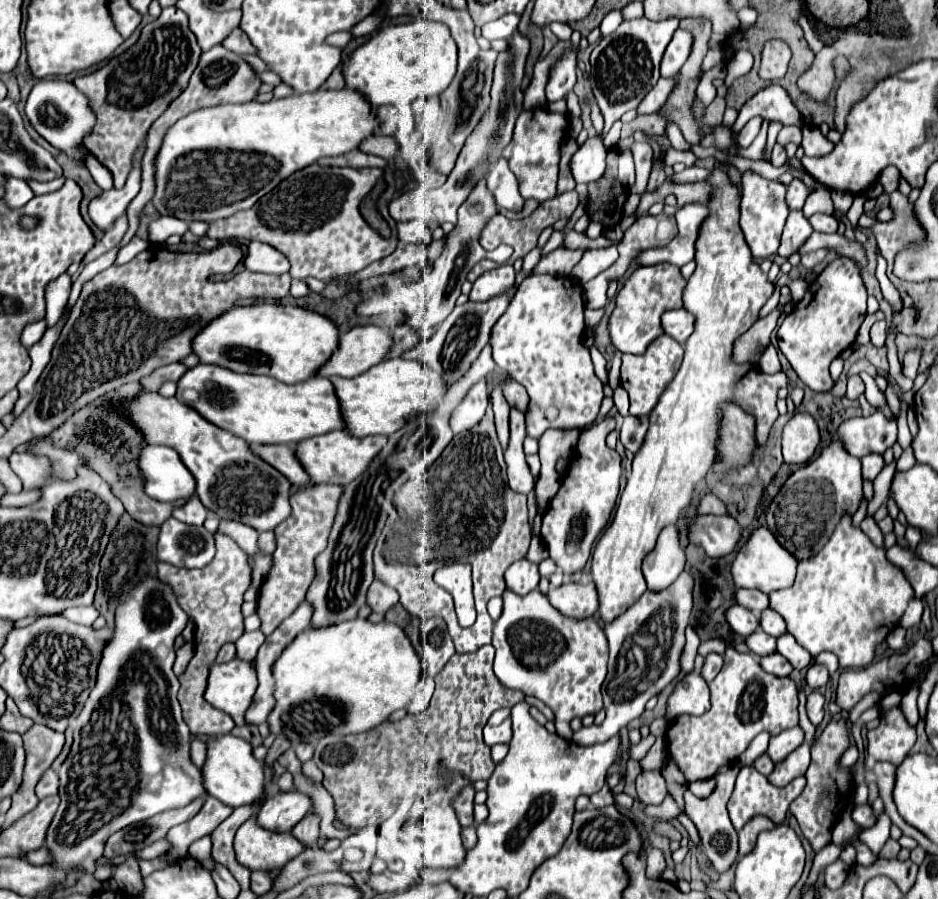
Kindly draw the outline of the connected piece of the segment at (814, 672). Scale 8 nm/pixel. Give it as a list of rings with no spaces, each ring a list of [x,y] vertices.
[[[812,665],[806,673],[806,681],[810,689],[820,689],[828,683],[828,671],[822,665]]]

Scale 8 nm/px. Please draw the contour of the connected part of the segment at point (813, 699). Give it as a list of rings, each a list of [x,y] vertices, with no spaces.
[[[814,691],[812,695],[808,695],[806,711],[808,711],[810,721],[812,721],[814,725],[820,725],[822,717],[824,717],[824,695],[820,695],[818,691]]]

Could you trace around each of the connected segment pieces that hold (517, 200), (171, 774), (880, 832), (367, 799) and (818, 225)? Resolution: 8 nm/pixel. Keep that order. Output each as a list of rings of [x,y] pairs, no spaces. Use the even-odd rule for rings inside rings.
[[[500,159],[496,167],[488,173],[488,187],[494,191],[494,199],[498,207],[510,209],[518,213],[524,205],[524,199],[518,193],[518,181],[514,173],[508,169],[508,161]]]
[[[148,577],[148,581],[144,581],[144,585],[138,585],[136,589],[132,589],[132,593],[128,593],[128,597],[124,597],[124,601],[116,607],[116,629],[114,629],[114,637],[112,641],[106,645],[104,649],[104,657],[100,661],[100,669],[98,669],[98,679],[96,679],[96,687],[92,689],[82,713],[78,715],[76,719],[76,727],[74,727],[74,745],[72,745],[72,751],[70,755],[66,757],[64,765],[60,767],[60,807],[48,827],[48,837],[46,837],[46,847],[50,849],[54,861],[58,867],[62,869],[68,869],[68,867],[82,867],[86,869],[88,873],[94,871],[94,865],[98,861],[98,857],[102,855],[104,851],[104,845],[106,845],[106,839],[120,831],[122,827],[130,825],[130,823],[136,823],[136,821],[144,821],[148,817],[154,817],[162,811],[168,811],[168,809],[182,809],[186,805],[190,805],[194,799],[198,797],[206,797],[206,789],[204,789],[204,783],[202,783],[202,769],[196,767],[190,759],[190,741],[192,741],[192,735],[190,735],[190,729],[188,725],[184,723],[182,719],[182,709],[180,709],[180,703],[176,699],[176,691],[178,691],[178,677],[174,675],[172,671],[172,665],[174,665],[174,639],[176,635],[182,633],[182,629],[186,627],[188,623],[188,615],[176,605],[176,597],[172,593],[172,589],[168,589],[168,585],[160,583],[156,577]]]
[[[880,807],[878,823],[876,823],[872,829],[864,829],[858,839],[860,839],[864,845],[868,845],[868,849],[870,849],[872,853],[878,855],[880,849],[884,847],[884,843],[890,839],[890,825],[892,825],[892,821],[886,817],[884,809]]]
[[[484,645],[474,653],[466,655],[452,655],[452,659],[444,665],[444,669],[434,677],[436,691],[430,701],[430,707],[422,711],[420,715],[406,715],[404,719],[390,723],[384,721],[384,725],[378,725],[376,729],[370,729],[368,733],[348,735],[348,737],[336,737],[328,735],[322,737],[314,751],[314,761],[324,773],[324,787],[334,797],[336,803],[336,817],[346,825],[354,829],[362,829],[368,825],[382,823],[394,809],[394,799],[406,791],[406,785],[424,785],[424,793],[432,791],[436,787],[436,775],[440,765],[448,769],[458,769],[468,779],[488,781],[496,763],[490,757],[490,747],[482,739],[482,729],[488,721],[488,717],[502,707],[512,707],[518,701],[524,699],[524,693],[516,689],[508,689],[500,685],[498,677],[492,671],[494,661],[494,649],[492,645]]]
[[[816,213],[816,215],[810,217],[810,221],[812,221],[812,227],[814,227],[816,231],[822,231],[822,233],[836,233],[836,231],[838,231],[838,221],[836,221],[836,217],[832,217],[832,215]]]

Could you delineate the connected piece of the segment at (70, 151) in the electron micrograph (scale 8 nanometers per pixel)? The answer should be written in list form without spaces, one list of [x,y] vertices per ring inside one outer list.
[[[42,79],[38,81],[30,97],[26,101],[26,117],[30,119],[32,127],[50,141],[56,149],[64,151],[68,157],[72,157],[78,165],[84,165],[86,153],[80,153],[78,147],[84,141],[84,135],[88,135],[96,123],[94,113],[88,107],[88,99],[70,83],[64,79]]]

